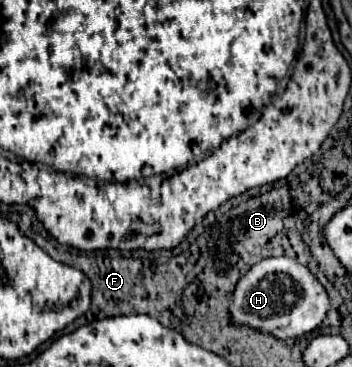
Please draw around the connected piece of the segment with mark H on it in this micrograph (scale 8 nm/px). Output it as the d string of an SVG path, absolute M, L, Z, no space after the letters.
M269 257L251 267L243 277L239 279L233 292L229 306L231 323L235 325L245 325L255 331L263 331L265 335L275 335L277 339L287 339L287 337L301 337L315 327L321 325L329 311L329 297L327 291L321 287L321 283L311 275L307 267L301 267L295 259L291 257Z

